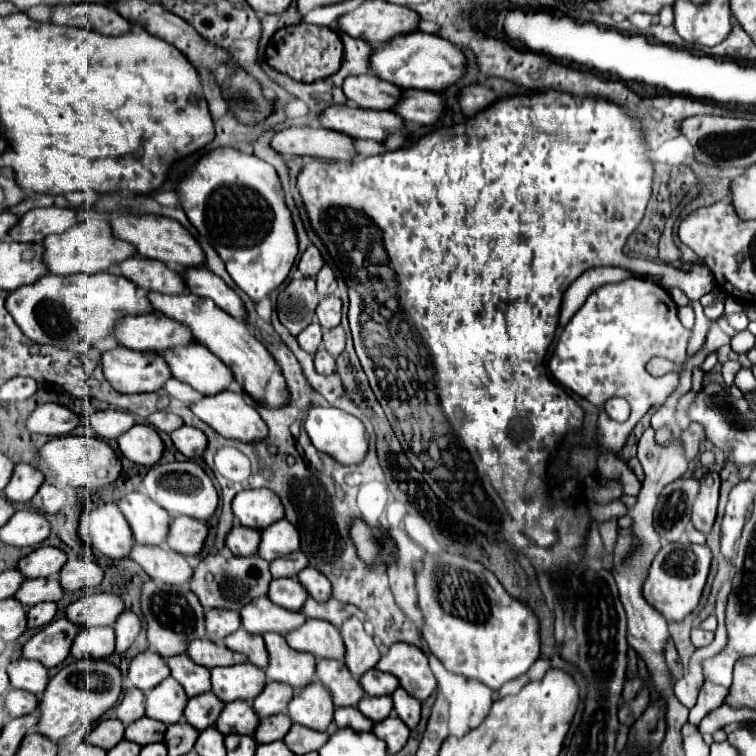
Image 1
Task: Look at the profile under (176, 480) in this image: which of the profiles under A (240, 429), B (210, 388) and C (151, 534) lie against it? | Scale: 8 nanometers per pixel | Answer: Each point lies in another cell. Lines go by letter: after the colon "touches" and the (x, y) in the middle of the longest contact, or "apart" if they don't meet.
A: apart
B: apart
C: touches (154, 501)

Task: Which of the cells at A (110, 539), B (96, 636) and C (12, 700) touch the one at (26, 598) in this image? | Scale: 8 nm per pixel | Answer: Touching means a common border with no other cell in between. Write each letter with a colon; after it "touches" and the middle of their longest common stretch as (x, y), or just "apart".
A: apart
B: apart
C: apart

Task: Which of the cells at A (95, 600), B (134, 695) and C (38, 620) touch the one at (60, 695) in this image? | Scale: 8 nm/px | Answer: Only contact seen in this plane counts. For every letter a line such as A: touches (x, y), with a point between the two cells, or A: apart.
A: apart
B: touches (118, 699)
C: apart

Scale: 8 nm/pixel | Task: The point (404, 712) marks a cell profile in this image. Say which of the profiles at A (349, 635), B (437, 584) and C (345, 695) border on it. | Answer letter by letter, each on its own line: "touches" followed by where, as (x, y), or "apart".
A: apart
B: apart
C: apart

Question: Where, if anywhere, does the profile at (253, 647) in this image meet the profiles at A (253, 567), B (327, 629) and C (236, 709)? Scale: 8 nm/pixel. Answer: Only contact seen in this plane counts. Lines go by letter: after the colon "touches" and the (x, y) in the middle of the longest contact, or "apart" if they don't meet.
A: apart
B: apart
C: apart

